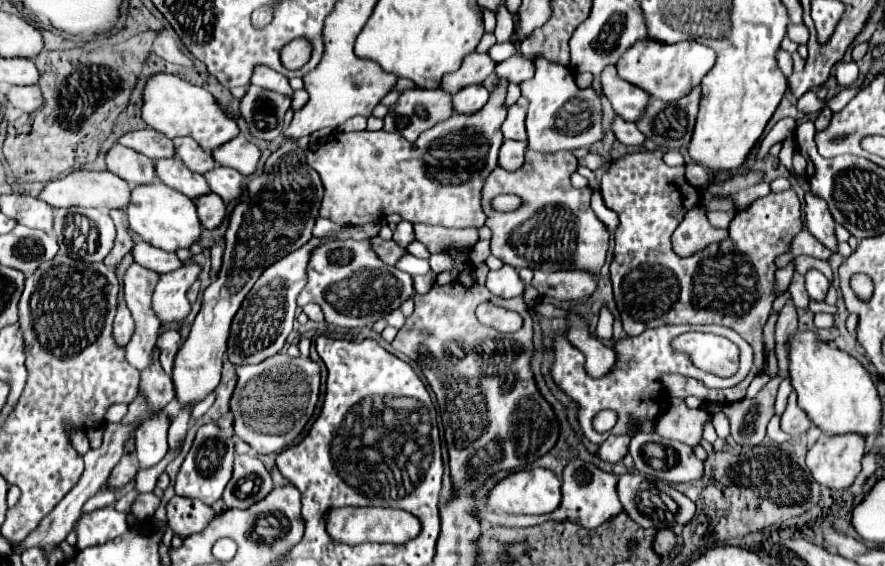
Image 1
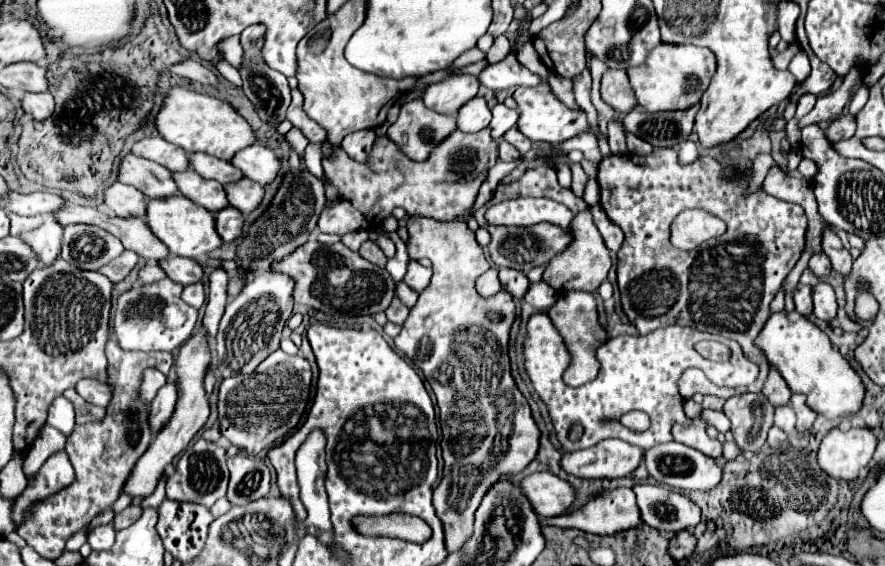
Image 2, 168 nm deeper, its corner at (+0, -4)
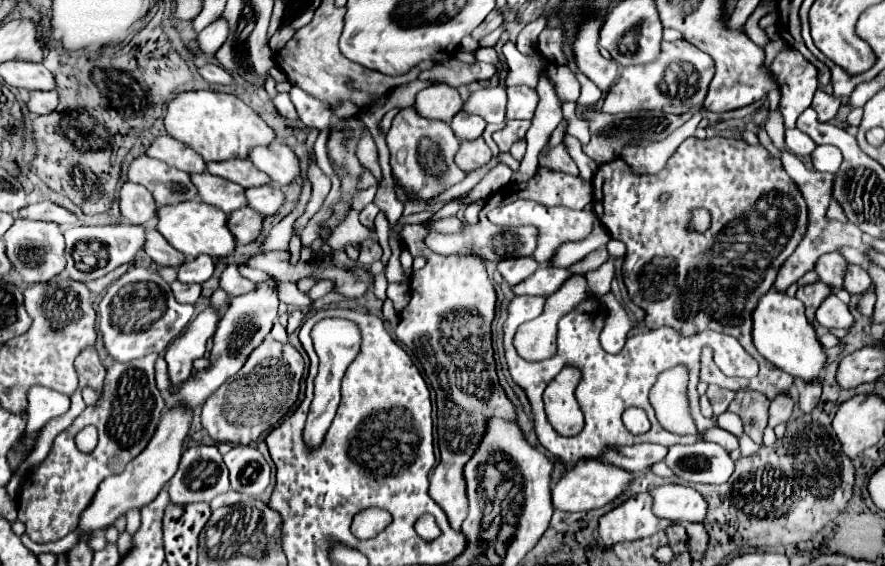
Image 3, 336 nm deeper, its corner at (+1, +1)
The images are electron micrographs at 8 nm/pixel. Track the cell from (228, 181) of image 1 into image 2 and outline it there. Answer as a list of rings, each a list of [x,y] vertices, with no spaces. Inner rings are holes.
[[[246,177],[240,181],[234,181],[234,183],[226,183],[224,191],[226,191],[228,203],[232,207],[236,207],[238,211],[242,211],[244,215],[250,213],[252,209],[256,209],[256,205],[260,203],[260,199],[264,195],[264,187]]]

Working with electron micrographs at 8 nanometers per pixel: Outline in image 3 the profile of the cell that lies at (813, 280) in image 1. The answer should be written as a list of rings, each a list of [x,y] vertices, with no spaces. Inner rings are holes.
[[[831,294],[831,298],[827,298],[827,302],[823,302],[819,306],[817,322],[827,330],[833,330],[833,328],[849,330],[853,326],[855,318],[853,318],[849,306],[843,304],[835,294]]]

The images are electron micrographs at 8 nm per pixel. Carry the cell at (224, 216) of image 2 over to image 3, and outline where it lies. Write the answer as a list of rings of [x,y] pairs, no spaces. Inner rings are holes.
[[[245,206],[241,210],[235,210],[229,216],[227,224],[229,224],[229,230],[235,234],[235,240],[239,244],[251,244],[263,232],[263,214]]]

